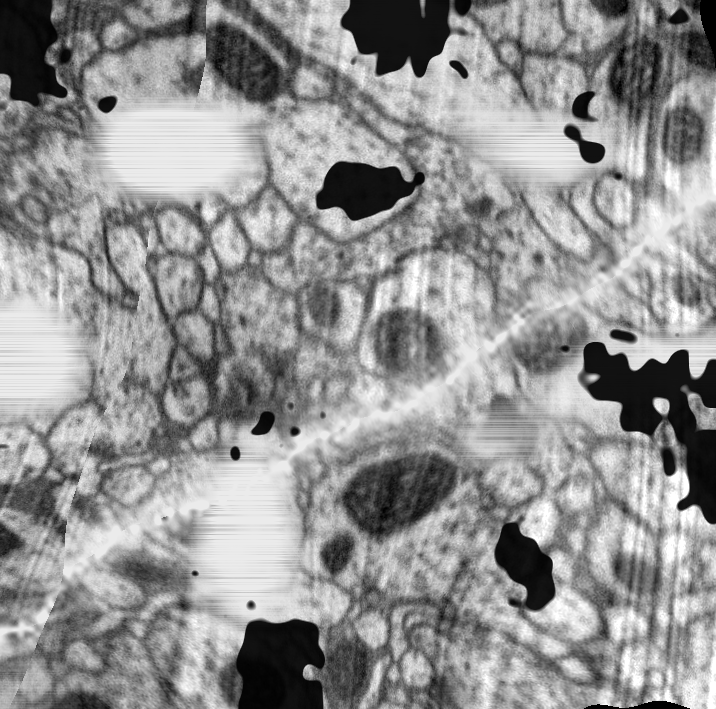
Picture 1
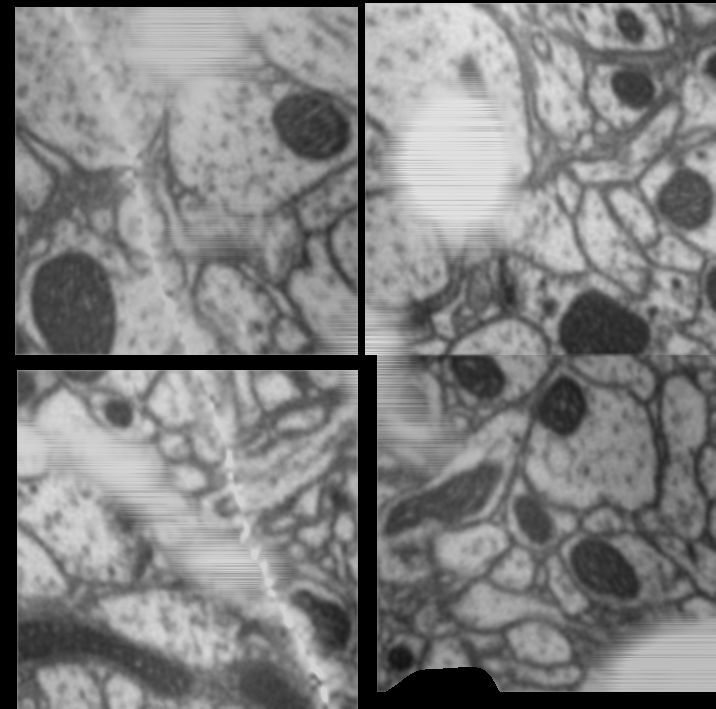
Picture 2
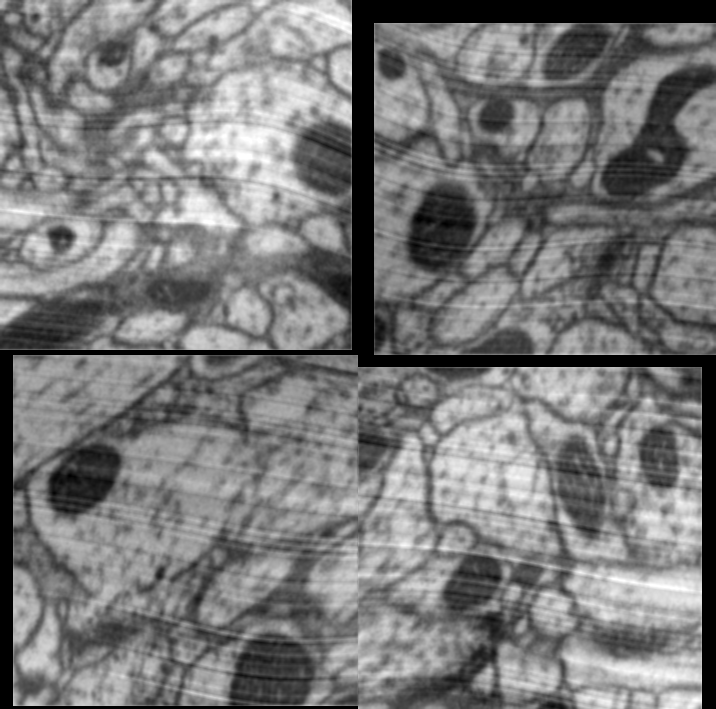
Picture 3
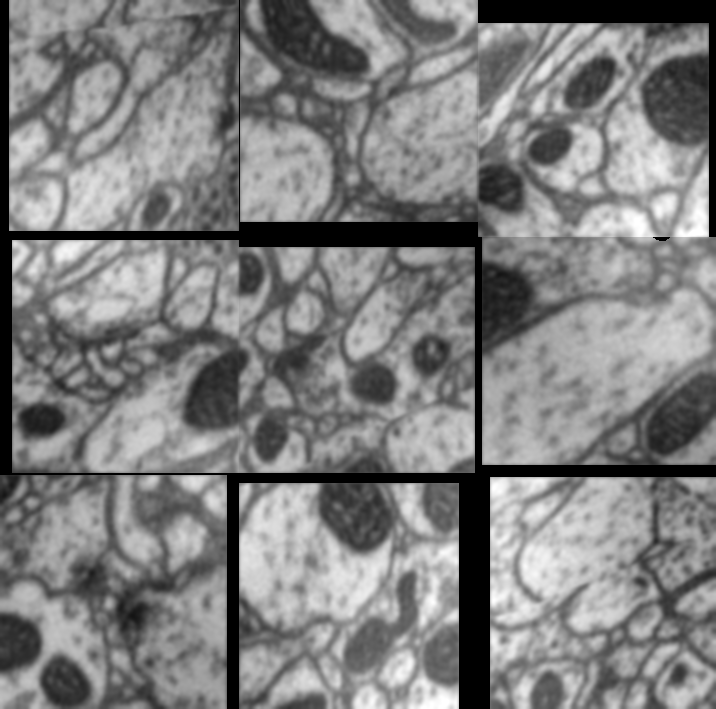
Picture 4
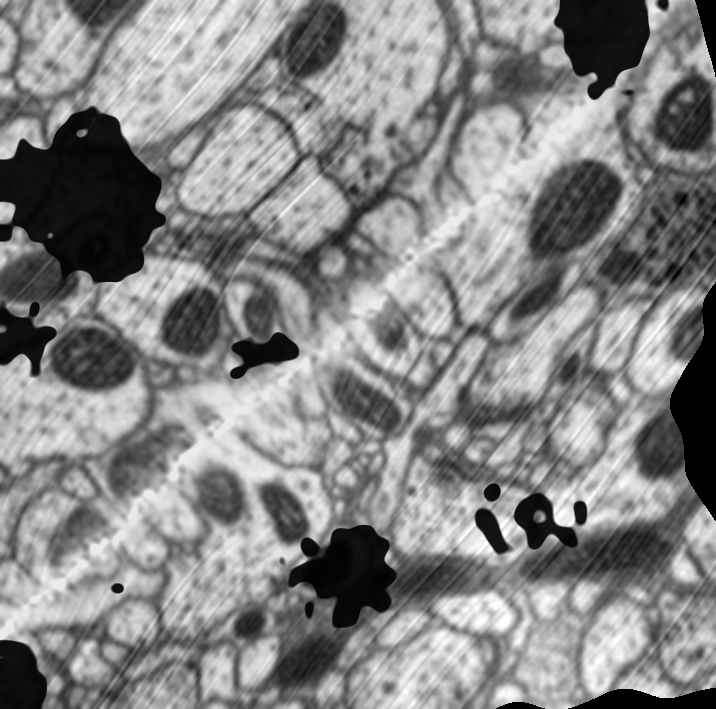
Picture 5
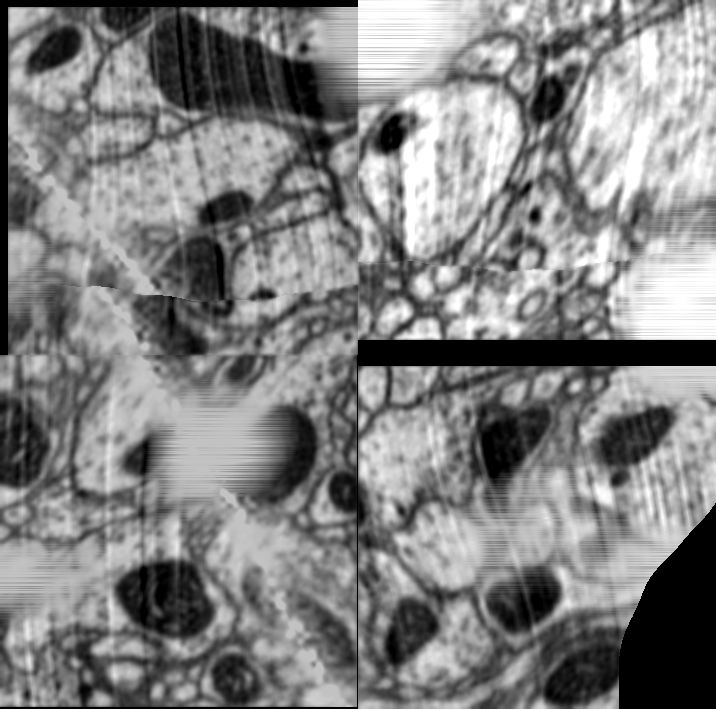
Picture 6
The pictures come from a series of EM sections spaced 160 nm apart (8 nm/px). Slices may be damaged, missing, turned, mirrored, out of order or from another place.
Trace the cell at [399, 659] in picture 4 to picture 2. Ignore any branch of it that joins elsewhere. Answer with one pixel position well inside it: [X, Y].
[470, 552]

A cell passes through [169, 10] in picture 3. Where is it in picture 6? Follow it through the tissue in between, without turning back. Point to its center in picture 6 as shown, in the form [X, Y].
[370, 387]

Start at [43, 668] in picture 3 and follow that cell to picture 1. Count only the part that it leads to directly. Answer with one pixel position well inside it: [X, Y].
[268, 223]

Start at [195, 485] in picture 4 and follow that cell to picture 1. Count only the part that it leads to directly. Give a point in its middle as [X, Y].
[195, 332]

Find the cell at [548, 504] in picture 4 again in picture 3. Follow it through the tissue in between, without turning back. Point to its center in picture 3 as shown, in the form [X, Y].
[648, 255]

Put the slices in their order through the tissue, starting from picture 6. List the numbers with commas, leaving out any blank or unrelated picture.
6, 1, 4, 5, 2, 3

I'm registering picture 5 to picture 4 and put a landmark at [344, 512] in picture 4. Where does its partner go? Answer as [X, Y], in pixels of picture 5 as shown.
[70, 363]

